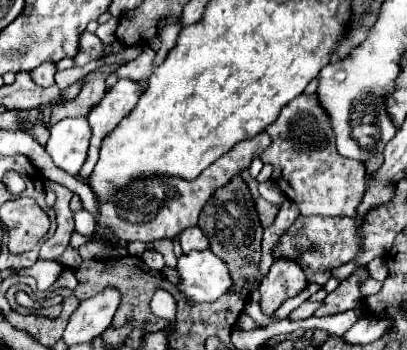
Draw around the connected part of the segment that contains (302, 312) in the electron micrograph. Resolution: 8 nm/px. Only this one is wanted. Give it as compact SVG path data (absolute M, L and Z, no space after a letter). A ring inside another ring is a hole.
M306 300L302 306L298 306L296 310L292 310L292 312L290 312L288 320L290 320L290 322L296 322L296 320L306 320L306 318L310 318L310 316L314 314L314 310L321 305L322 302L308 302L308 300Z

